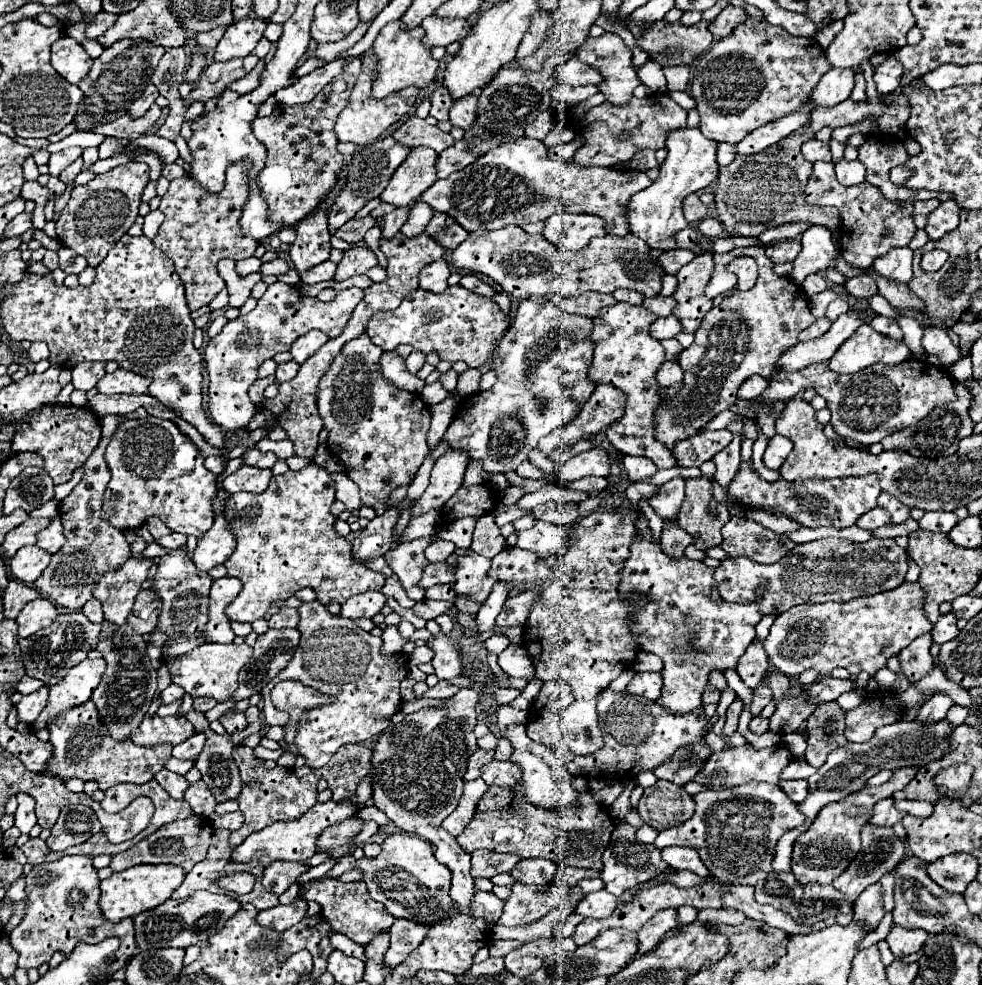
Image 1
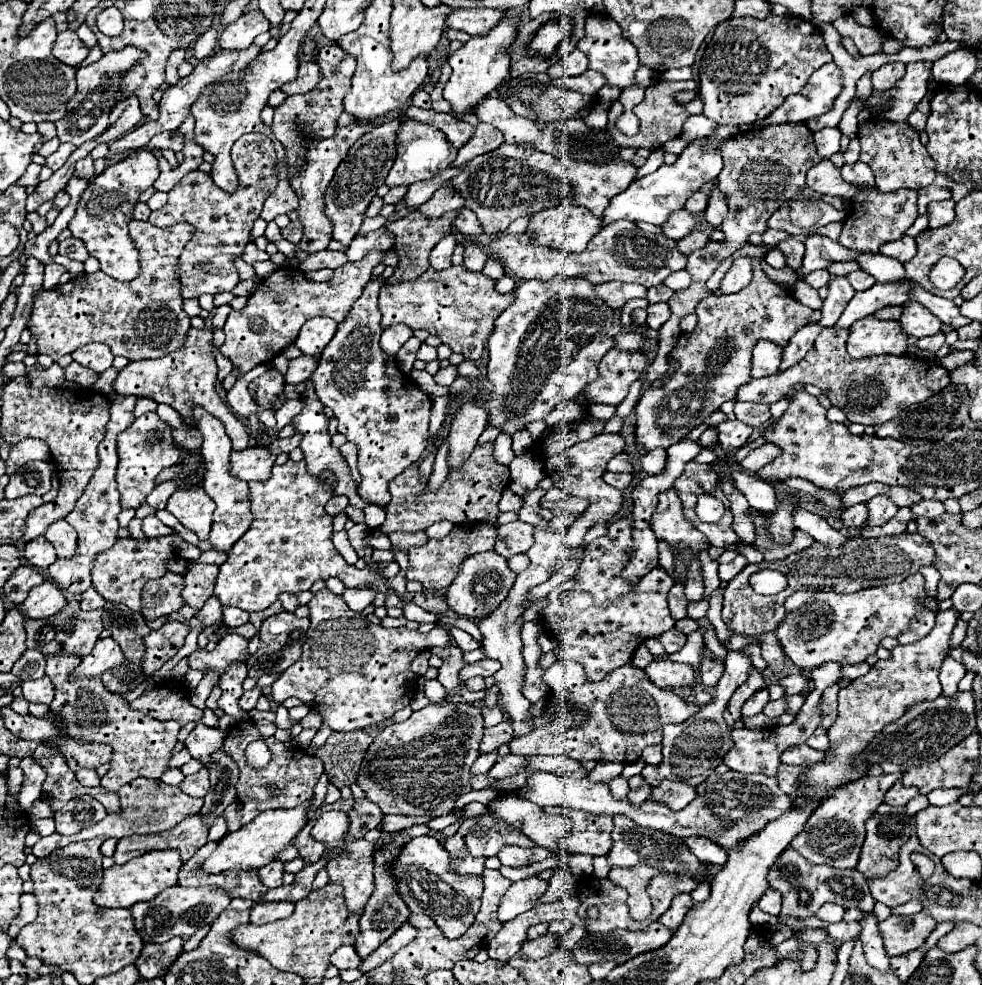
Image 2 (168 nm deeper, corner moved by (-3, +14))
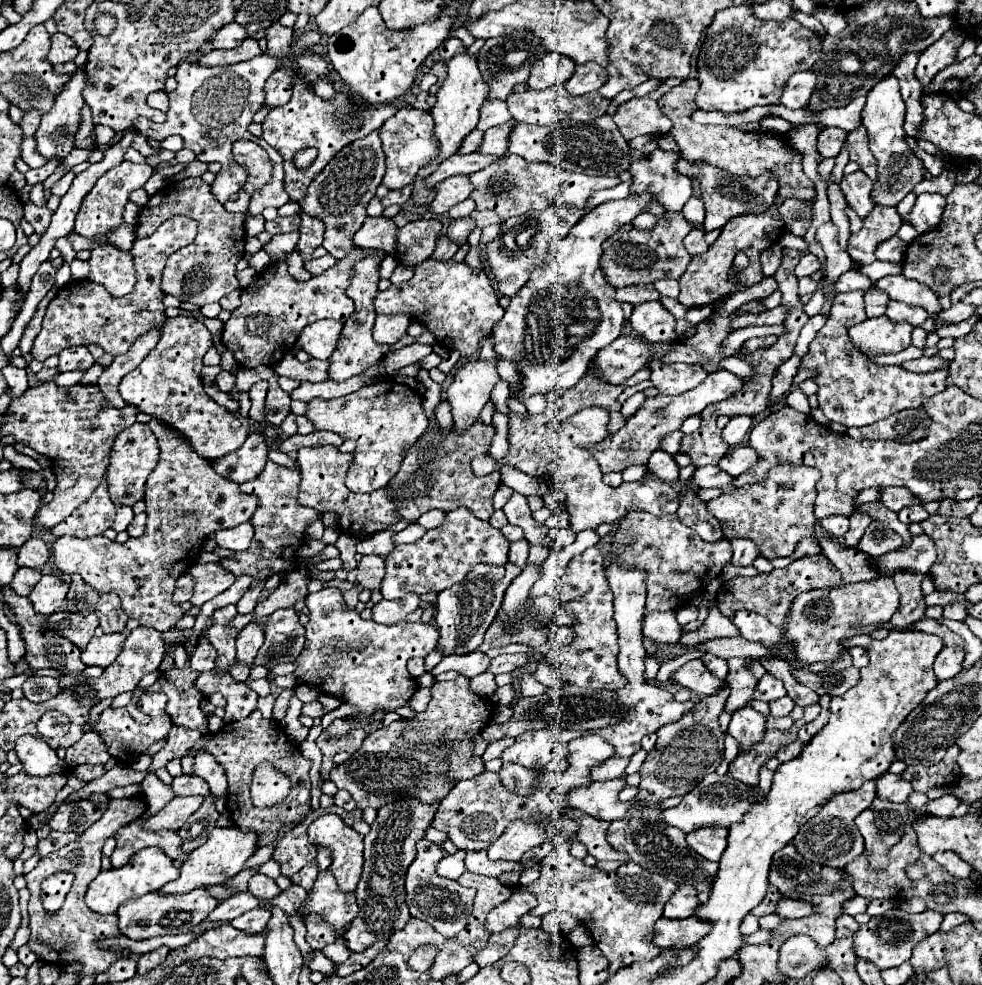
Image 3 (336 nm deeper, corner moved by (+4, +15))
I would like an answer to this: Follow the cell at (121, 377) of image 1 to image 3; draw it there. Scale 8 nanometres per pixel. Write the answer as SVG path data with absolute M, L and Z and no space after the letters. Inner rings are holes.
M194 316L168 318L162 328L162 338L154 350L120 380L118 392L140 412L146 412L172 428L180 430L190 438L194 450L206 460L218 460L228 452L238 450L248 438L248 428L238 420L236 414L228 412L224 406L216 404L202 386L200 370L206 350L212 346L212 336L208 328Z

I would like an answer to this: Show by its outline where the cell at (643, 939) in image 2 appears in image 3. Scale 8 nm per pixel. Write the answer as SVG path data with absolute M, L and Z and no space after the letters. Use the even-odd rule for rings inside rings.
M690 916L686 920L666 920L660 918L654 926L654 936L652 944L656 948L670 948L670 946L692 946L698 942L702 936L710 932L710 924L702 922L696 916Z

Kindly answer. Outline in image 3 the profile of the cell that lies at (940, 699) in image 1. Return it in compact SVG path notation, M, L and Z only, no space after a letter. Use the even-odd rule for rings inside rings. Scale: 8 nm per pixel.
M942 648L940 654L934 660L934 674L938 680L948 680L956 676L962 670L962 660L964 660L964 650L962 648Z

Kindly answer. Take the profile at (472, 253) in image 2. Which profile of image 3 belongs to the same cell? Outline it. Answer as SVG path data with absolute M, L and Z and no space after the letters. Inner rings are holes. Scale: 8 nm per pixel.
M470 216L458 218L458 220L452 220L452 222L450 222L446 236L462 248L462 246L468 242L468 236L470 236L470 232L472 232L474 228L476 228L476 224L474 224L474 220L470 220Z

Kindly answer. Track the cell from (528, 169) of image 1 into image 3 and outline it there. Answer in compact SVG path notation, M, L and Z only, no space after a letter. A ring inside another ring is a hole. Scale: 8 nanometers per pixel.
M504 154L490 166L474 172L470 176L474 192L470 198L476 202L476 210L494 210L502 222L510 216L520 216L530 210L542 210L550 204L572 204L576 208L586 208L588 198L604 188L614 188L620 178L608 176L586 176L576 172L566 172L546 162L526 162L522 156Z

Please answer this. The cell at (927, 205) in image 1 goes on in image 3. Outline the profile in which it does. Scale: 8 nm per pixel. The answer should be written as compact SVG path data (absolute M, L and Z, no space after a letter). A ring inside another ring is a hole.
M948 166L944 168L944 172L936 178L930 180L922 180L920 184L916 184L914 194L924 194L924 192L932 192L932 194L940 194L940 196L948 196L952 192L956 184L956 172L948 170Z

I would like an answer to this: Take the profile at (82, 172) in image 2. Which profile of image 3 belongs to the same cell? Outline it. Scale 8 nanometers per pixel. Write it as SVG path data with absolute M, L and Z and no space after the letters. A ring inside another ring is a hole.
M70 170L70 172L66 172L54 186L52 186L52 194L56 194L56 196L62 196L68 188L70 188L70 184L72 184L72 178L74 178L74 172Z

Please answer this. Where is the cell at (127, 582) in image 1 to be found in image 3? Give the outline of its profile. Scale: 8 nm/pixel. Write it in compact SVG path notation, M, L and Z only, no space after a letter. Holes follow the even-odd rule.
M152 418L148 426L158 438L160 462L146 482L146 534L142 538L130 538L124 544L112 542L104 536L86 540L60 536L52 538L50 550L54 566L60 572L80 574L82 580L98 592L116 592L130 618L136 618L142 626L166 632L184 614L184 610L170 600L176 578L196 562L204 538L210 532L250 520L258 506L258 498L244 494L236 482L216 474L212 464L196 454L190 440L172 426L162 424L158 418Z

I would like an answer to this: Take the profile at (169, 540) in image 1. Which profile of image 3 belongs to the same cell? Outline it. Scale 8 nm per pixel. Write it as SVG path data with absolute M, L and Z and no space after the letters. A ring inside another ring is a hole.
M146 514L134 516L134 520L130 522L130 526L128 526L126 532L128 532L130 536L134 536L134 538L140 538L140 536L146 532Z

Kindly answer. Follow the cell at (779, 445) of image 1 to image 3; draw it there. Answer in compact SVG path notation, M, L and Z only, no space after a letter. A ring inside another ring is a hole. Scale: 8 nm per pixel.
M738 446L738 448L732 448L726 456L722 456L720 460L720 468L724 472L728 472L730 476L740 476L744 474L746 470L750 470L752 466L758 464L758 454L754 452L754 448L750 446Z

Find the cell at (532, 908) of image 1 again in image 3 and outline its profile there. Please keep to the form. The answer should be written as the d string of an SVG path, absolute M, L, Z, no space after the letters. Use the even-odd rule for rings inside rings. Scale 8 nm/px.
M516 886L512 896L506 902L502 902L494 910L490 910L490 914L486 918L486 928L490 932L498 932L512 924L518 924L520 916L528 914L534 906L536 906L536 896L526 886Z

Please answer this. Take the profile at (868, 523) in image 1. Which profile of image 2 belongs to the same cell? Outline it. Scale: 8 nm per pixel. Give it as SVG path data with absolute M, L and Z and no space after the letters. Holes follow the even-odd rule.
M859 503L859 505L853 505L849 509L843 509L841 511L841 517L843 525L847 529L861 529L861 525L867 521L867 509L865 509L865 503Z

